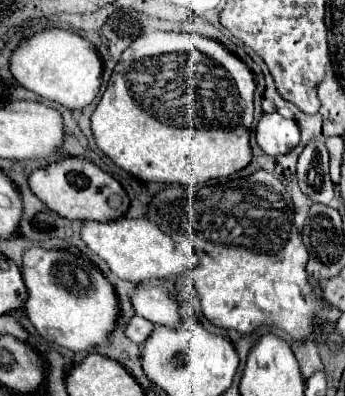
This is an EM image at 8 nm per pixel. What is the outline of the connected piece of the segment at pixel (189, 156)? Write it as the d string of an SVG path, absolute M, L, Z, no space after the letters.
M158 30L142 34L122 52L108 88L92 114L92 132L98 148L136 178L158 184L194 186L212 178L230 176L250 164L254 88L250 68L212 38L196 32Z

